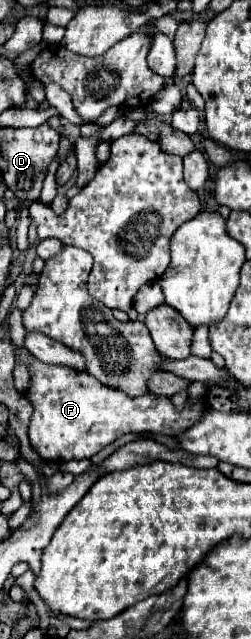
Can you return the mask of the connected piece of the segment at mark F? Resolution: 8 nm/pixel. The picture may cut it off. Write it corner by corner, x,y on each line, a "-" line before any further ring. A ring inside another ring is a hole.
18,348
16,362
28,364
32,372
32,386
28,390
28,398
34,406
34,414
30,418
28,434
30,444
46,462
90,458
124,434
136,434
146,430
160,432
166,436
172,432
180,434
192,424
196,424
208,410
206,400
200,400
196,404
186,402
182,410
176,410
168,396
144,394
140,398
132,398
122,390
112,390
104,386
88,372
74,372
66,366
44,364
24,348

